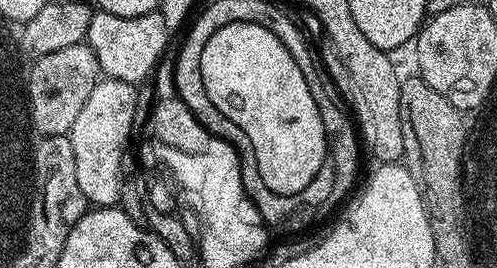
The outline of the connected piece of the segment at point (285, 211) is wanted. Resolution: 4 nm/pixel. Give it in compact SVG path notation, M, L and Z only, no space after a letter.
M199 38L187 46L187 50L181 50L175 61L175 87L179 93L179 99L193 112L193 116L206 128L210 134L215 134L221 140L225 140L237 152L239 157L239 167L243 177L243 186L248 192L251 204L259 210L263 221L267 223L272 231L275 230L299 230L303 226L302 218L311 218L315 214L315 209L331 198L331 187L326 181L316 180L307 185L306 190L301 194L278 194L261 180L261 172L257 172L257 152L249 144L249 136L245 136L244 130L237 128L229 116L220 114L217 104L209 100L205 92L205 84L201 80L201 56L199 54Z

